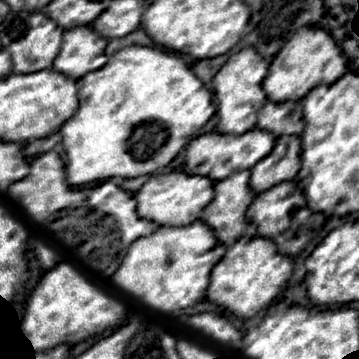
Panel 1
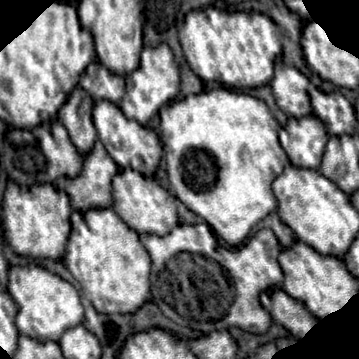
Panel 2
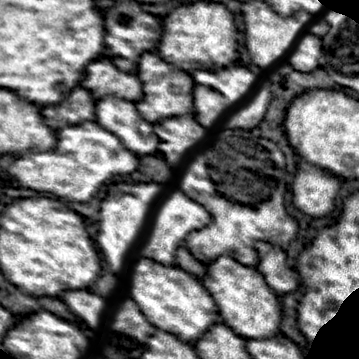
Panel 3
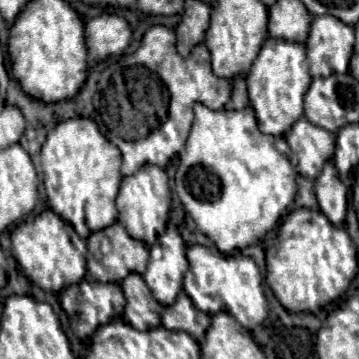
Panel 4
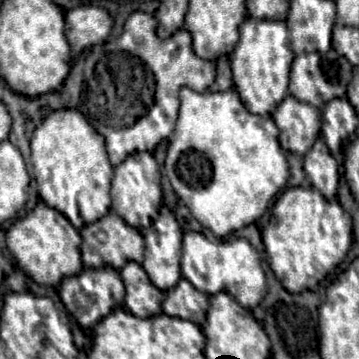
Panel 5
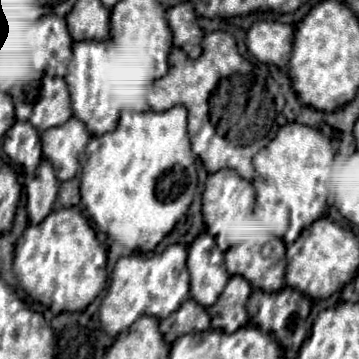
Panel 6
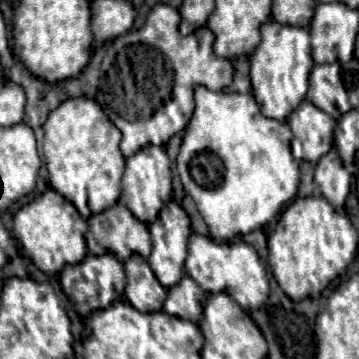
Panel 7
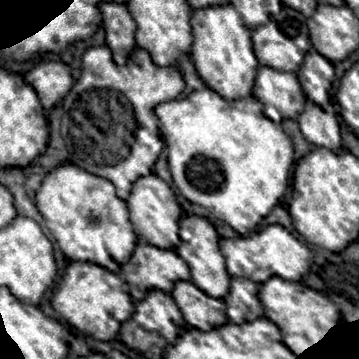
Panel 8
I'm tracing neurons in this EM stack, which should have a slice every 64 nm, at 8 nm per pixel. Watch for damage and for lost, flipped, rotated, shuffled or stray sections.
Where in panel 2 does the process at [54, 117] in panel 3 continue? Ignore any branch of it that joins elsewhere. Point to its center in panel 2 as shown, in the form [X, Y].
[100, 84]

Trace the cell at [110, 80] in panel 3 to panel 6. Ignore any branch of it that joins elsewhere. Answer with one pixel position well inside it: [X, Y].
[228, 313]

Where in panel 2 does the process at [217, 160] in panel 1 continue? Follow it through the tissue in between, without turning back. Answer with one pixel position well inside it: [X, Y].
[137, 146]

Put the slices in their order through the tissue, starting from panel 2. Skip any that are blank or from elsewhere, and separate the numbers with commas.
2, 1, 8, 7, 5, 4, 6, 3

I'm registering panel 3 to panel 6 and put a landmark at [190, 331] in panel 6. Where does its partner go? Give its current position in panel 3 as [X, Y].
[65, 99]

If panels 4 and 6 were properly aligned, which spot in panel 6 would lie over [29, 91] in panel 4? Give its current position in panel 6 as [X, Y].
[348, 98]

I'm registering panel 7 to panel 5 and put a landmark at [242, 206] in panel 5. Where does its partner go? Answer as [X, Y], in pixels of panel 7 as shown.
[251, 209]

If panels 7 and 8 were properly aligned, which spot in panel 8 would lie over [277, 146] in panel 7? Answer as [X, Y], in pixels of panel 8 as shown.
[256, 122]

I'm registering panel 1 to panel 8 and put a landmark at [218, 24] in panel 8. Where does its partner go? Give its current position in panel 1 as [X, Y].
[0, 105]

